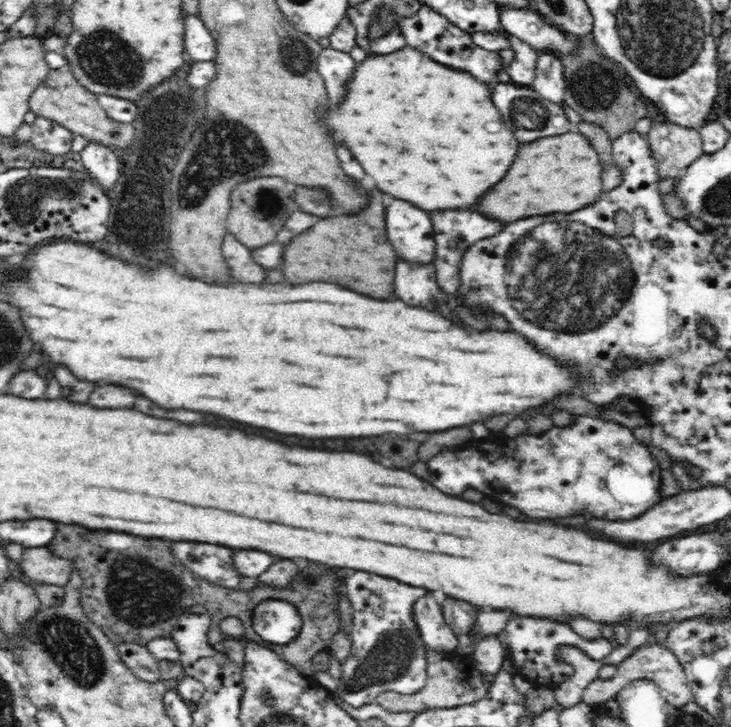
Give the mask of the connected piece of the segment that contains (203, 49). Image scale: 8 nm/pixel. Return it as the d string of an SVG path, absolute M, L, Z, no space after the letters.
M199 16L184 18L184 51L195 61L210 61L214 56L214 37Z

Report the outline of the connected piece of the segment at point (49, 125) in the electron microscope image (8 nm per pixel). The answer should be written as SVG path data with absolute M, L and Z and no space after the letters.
M37 116L35 122L31 125L32 137L30 142L40 151L50 155L66 155L72 151L73 134L70 130L62 127L60 124Z

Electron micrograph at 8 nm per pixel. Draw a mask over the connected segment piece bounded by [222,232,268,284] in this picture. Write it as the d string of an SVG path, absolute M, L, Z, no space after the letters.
M227 233L222 242L222 254L226 263L232 268L234 278L246 284L264 284L266 270L252 260L251 249L236 239L232 233Z

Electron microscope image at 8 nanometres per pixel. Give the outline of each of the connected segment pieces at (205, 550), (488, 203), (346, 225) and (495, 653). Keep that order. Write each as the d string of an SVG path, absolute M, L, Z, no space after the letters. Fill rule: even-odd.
M174 542L172 550L199 577L221 587L237 588L241 574L234 566L234 550L200 542Z
M577 130L562 136L548 136L524 144L506 178L490 190L490 198L482 200L484 214L514 222L516 218L540 216L550 212L574 212L586 204L594 204L604 192L603 166L598 152Z
M372 192L372 204L364 214L354 218L338 216L320 220L308 232L300 234L290 246L284 248L284 276L294 284L308 284L320 278L326 282L352 286L360 294L374 298L388 298L394 294L394 270L397 254L386 238L386 212L382 208L382 192ZM346 276L346 278L344 278ZM306 278L306 280L304 280Z
M495 635L486 636L474 646L472 658L477 664L482 679L486 679L490 687L494 684L494 680L496 680L496 676L501 670L501 662L505 656L505 651L502 648Z

